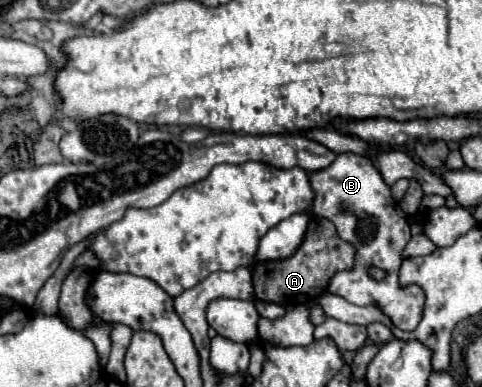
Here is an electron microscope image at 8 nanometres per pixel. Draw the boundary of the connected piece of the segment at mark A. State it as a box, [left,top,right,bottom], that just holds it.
[253,216,357,306]

